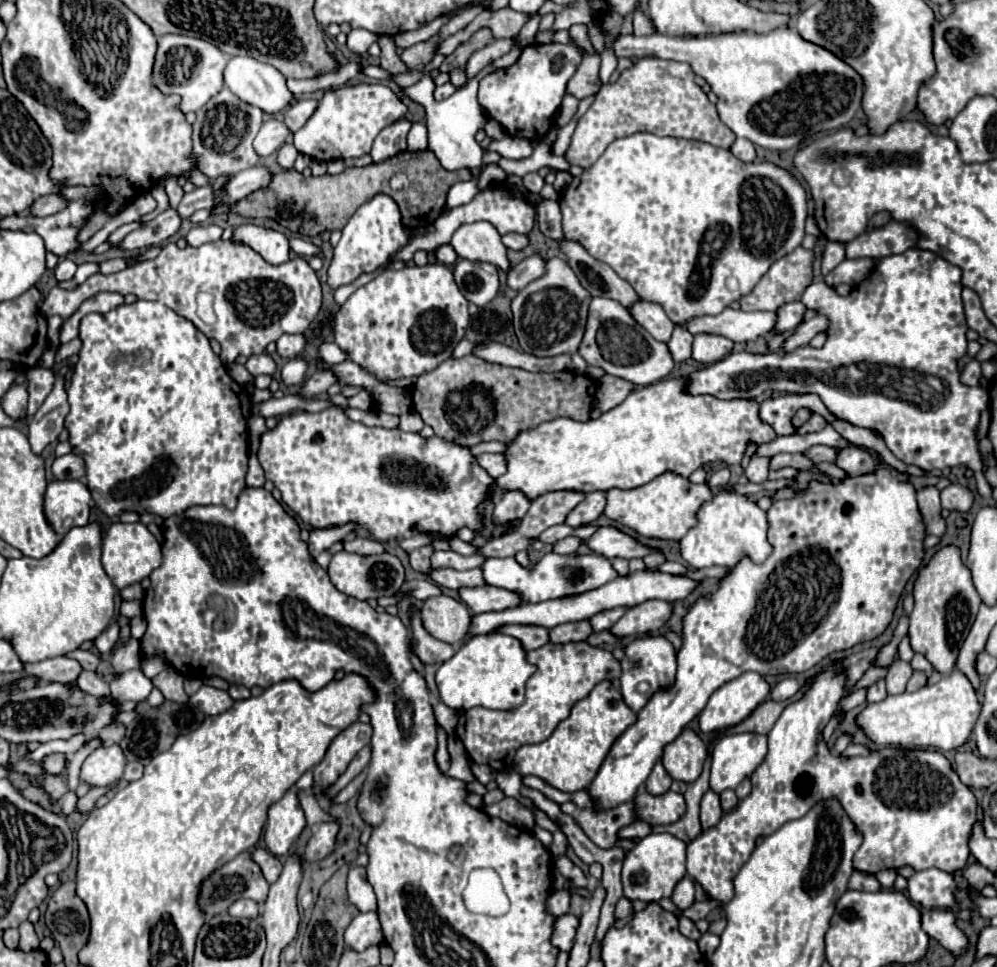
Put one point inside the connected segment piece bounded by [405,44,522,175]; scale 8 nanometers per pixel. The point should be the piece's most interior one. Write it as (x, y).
(452, 123)

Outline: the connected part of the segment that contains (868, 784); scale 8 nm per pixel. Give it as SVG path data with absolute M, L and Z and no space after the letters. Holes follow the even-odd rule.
M829 671L829 673L819 675L819 677L811 683L809 691L805 693L805 697L803 697L801 701L787 705L785 711L781 713L781 717L777 719L777 723L773 725L773 729L769 731L769 753L767 753L765 763L751 775L751 779L753 779L753 791L751 791L743 801L739 801L739 805L737 805L735 809L731 809L729 813L725 813L725 815L719 819L719 823L717 823L715 827L709 827L707 831L701 831L691 843L687 843L687 873L689 873L689 875L691 875L691 877L693 877L693 879L707 891L707 897L709 897L709 899L719 901L719 903L729 903L729 901L733 899L733 879L735 879L735 875L739 873L739 869L747 863L751 851L755 849L755 837L771 835L771 833L777 831L785 821L803 817L803 815L805 815L817 801L827 799L827 797L837 797L837 799L841 801L843 809L847 811L847 815L851 817L851 821L853 821L853 823L857 825L857 829L863 833L863 843L861 843L859 851L857 851L855 857L853 857L853 865L855 865L855 869L859 869L859 871L863 871L863 873L873 873L873 875L875 875L877 871L883 871L883 869L899 869L899 867L905 867L905 865L913 867L915 871L935 867L935 869L941 869L941 871L951 873L951 871L955 871L955 869L963 869L963 867L967 865L967 861L969 861L967 839L969 839L969 831L971 831L973 823L977 821L977 813L975 813L975 811L977 811L977 801L975 801L975 795L971 793L971 789L959 781L957 773L951 769L951 763L949 763L939 751L919 751L919 749L885 747L885 749L875 751L875 753L871 753L871 755L867 755L867 757L840 757L831 755L827 743L823 741L821 731L823 731L823 727L827 725L827 721L831 719L831 715L835 713L837 703L839 703L839 699L843 697L843 691L845 691L843 687L845 687L845 679L843 679L843 675L839 675L839 673L831 673L831 671ZM857 783L861 783L861 787L863 787L863 793L861 793L861 795L855 791L855 785L857 785Z

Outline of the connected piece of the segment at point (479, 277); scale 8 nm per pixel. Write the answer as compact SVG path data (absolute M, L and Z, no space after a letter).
M457 259L455 269L455 285L463 293L463 297L477 307L487 305L499 291L499 275L497 267L491 263Z

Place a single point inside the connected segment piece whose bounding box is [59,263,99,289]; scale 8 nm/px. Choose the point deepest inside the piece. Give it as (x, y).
(86, 270)

